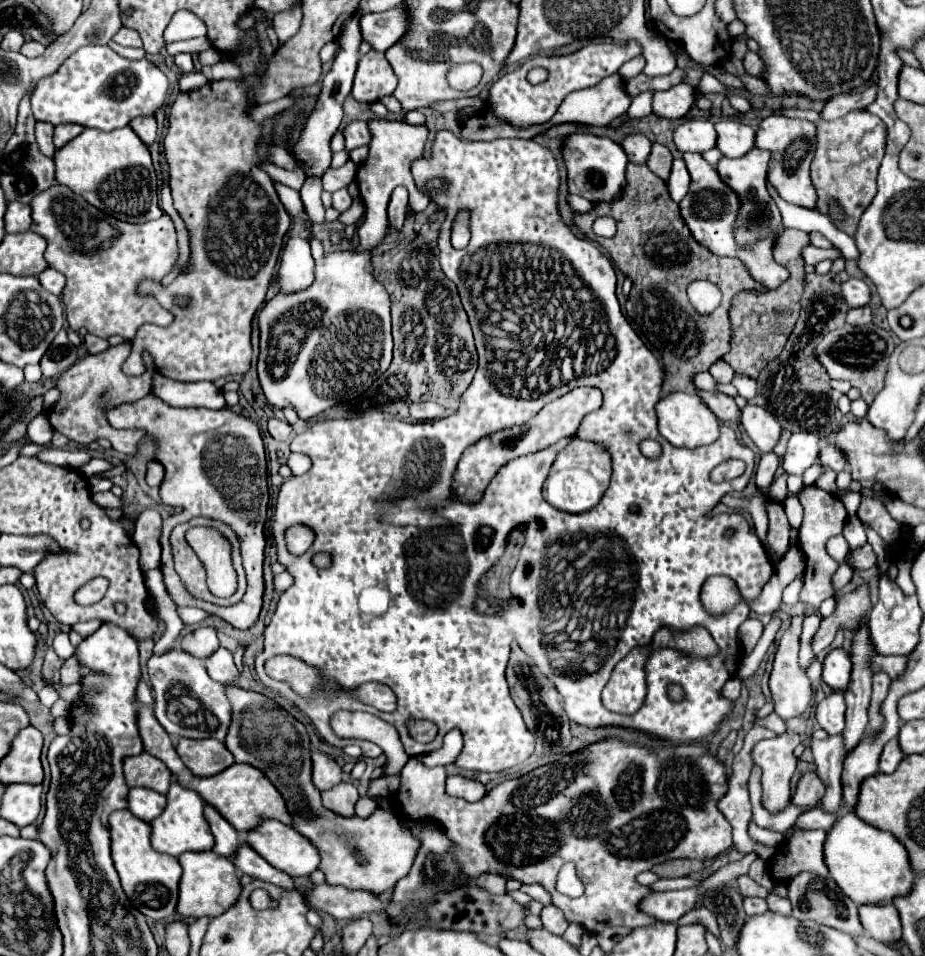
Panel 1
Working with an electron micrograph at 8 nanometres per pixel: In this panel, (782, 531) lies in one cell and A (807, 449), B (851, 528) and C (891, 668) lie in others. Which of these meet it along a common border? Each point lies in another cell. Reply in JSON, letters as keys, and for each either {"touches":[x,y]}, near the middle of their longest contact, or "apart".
{"A":"apart","B":"apart","C":"apart"}

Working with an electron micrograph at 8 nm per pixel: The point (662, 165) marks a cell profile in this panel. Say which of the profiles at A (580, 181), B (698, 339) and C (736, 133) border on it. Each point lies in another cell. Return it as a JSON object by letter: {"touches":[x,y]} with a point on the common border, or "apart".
{"A":"apart","B":{"touches":[655,173]},"C":"apart"}

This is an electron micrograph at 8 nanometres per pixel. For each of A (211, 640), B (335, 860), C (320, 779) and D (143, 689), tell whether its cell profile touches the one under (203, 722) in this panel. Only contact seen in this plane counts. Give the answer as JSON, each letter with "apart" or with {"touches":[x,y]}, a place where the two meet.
{"A":{"touches":[189,653]},"B":{"touches":[231,713]},"C":"apart","D":{"touches":[152,693]}}

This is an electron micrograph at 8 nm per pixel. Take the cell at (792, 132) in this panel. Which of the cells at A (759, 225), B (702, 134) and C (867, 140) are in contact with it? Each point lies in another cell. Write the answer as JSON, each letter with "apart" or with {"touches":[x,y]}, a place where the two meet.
{"A":{"touches":[768,160]},"B":"apart","C":{"touches":[810,166]}}

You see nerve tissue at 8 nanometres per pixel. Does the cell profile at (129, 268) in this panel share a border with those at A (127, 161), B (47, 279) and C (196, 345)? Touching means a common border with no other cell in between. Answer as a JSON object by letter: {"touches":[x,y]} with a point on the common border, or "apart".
{"A":{"touches":[102,210]},"B":{"touches":[62,275]},"C":{"touches":[157,302]}}

